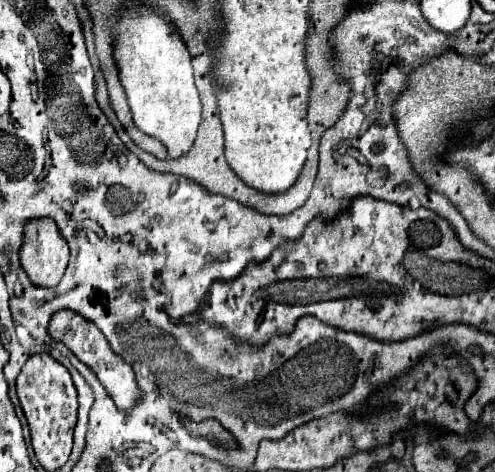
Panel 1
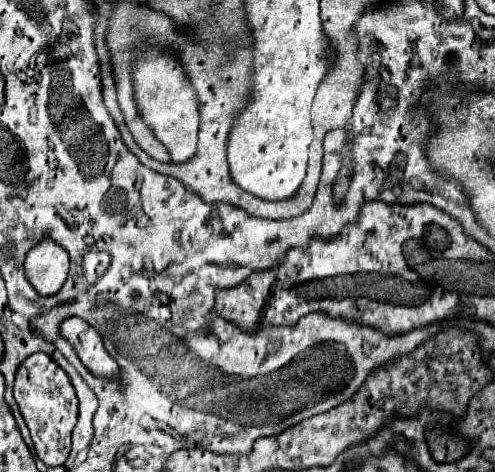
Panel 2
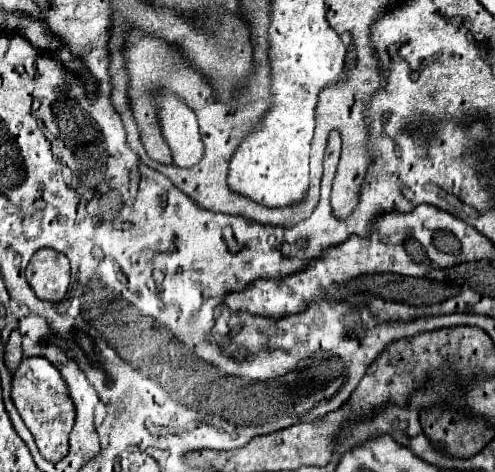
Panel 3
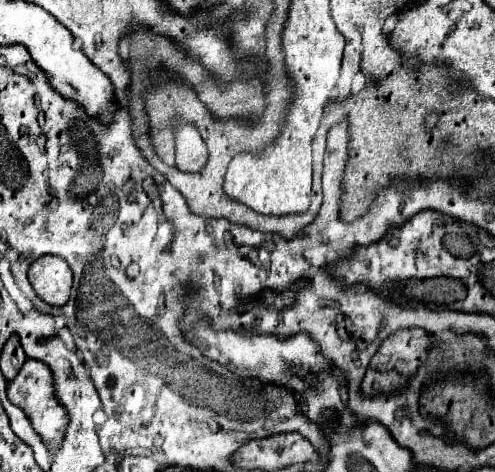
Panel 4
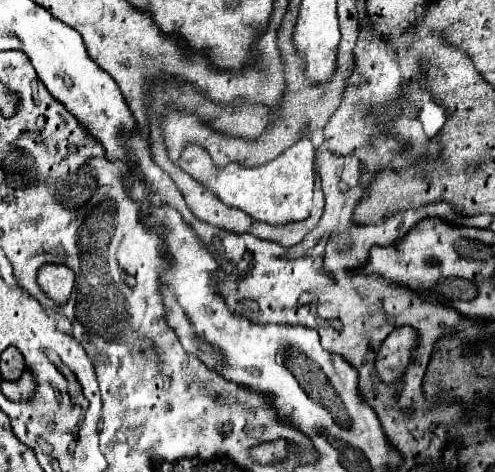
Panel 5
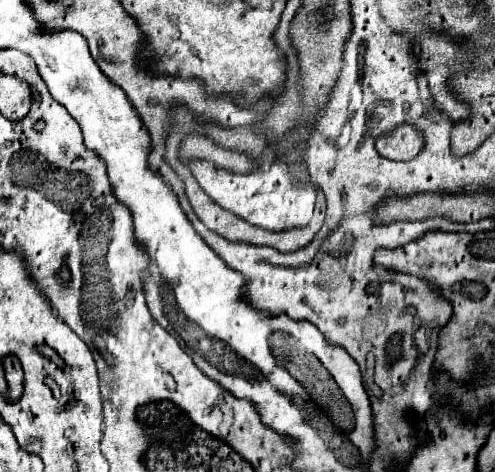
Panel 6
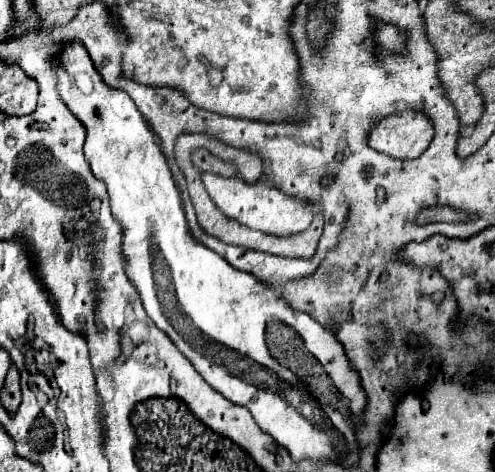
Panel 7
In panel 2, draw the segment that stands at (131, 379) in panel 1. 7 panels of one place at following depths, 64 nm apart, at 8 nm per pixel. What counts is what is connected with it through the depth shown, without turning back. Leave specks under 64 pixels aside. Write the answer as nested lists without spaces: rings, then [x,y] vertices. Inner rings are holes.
[[[66,318],[60,322],[58,332],[62,338],[66,338],[78,358],[82,360],[82,364],[100,378],[110,378],[110,380],[118,380],[122,374],[122,368],[118,366],[118,362],[106,352],[104,348],[104,340],[102,336],[82,318]]]

